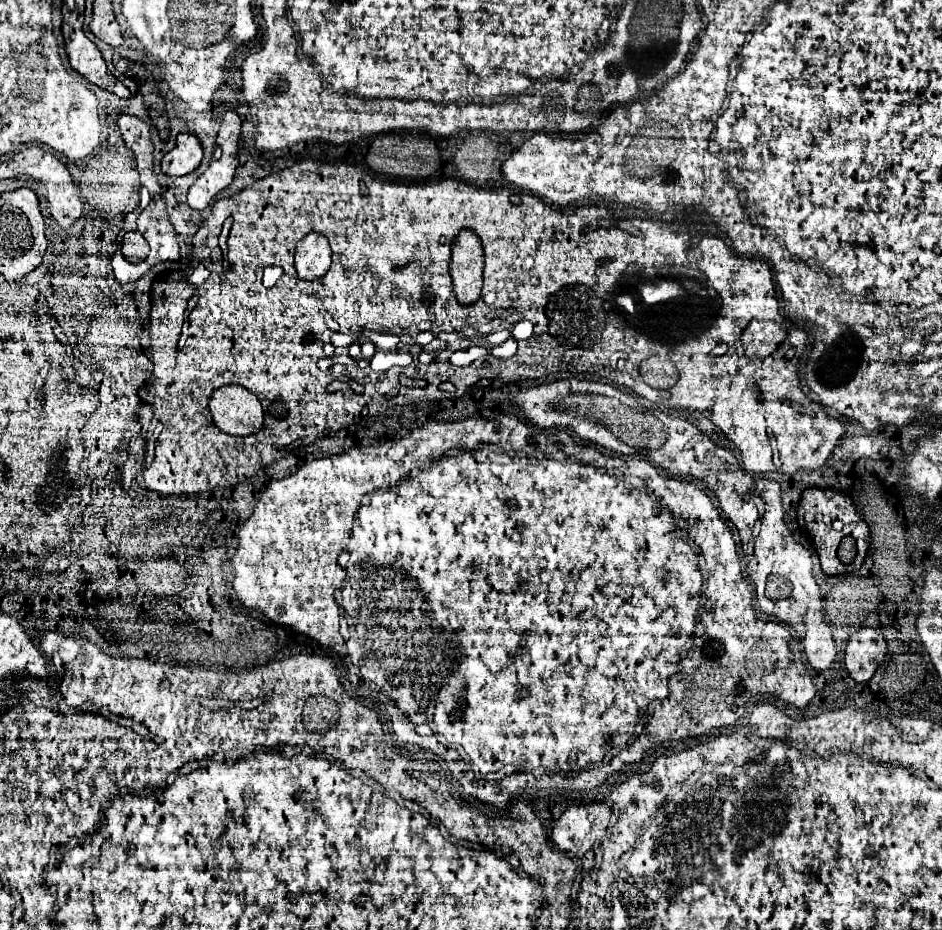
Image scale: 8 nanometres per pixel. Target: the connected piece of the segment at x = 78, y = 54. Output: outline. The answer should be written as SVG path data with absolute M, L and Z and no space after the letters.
M73 30L65 34L65 46L69 54L69 64L81 76L85 76L91 84L113 92L119 98L131 98L131 92L125 84L121 84L109 70L97 46L83 34L83 30Z

